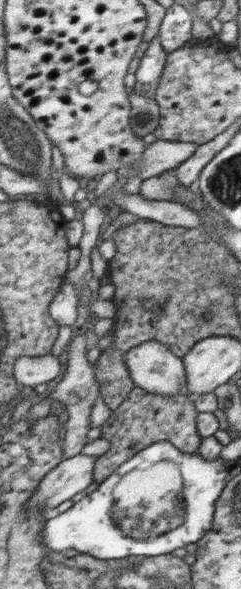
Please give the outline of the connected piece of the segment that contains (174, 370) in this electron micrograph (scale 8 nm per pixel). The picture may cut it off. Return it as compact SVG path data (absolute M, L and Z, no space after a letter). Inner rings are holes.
M162 343L139 344L125 353L125 361L136 387L167 397L186 394L185 366Z

